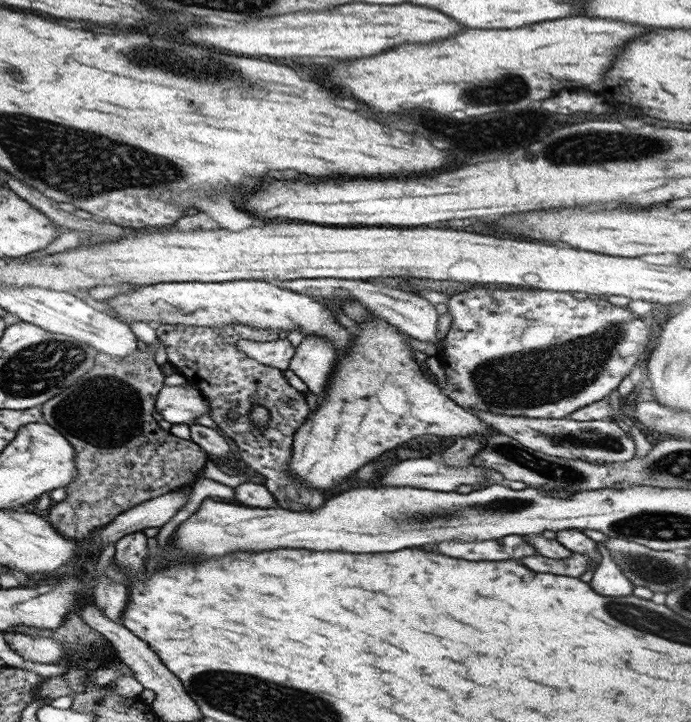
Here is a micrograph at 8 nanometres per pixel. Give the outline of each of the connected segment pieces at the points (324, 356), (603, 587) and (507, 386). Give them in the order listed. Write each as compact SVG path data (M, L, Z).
M305 335L294 348L288 369L306 384L309 393L321 400L323 389L333 373L335 359L337 355L329 341L315 335Z
M595 542L601 560L591 572L592 579L588 582L589 588L604 597L626 597L631 595L634 587L616 564L610 561L609 552L602 542Z
M480 286L469 292L451 293L444 302L447 314L451 318L449 330L443 339L441 352L436 355L445 375L445 386L442 394L455 405L470 412L482 410L493 414L507 414L511 416L526 416L527 418L561 418L567 417L574 410L605 399L624 376L638 366L637 363L646 356L646 344L651 338L651 319L635 316L626 306L613 306L605 298L586 297L575 299L569 292L553 292L552 290L527 289L523 287L510 288L504 286Z

